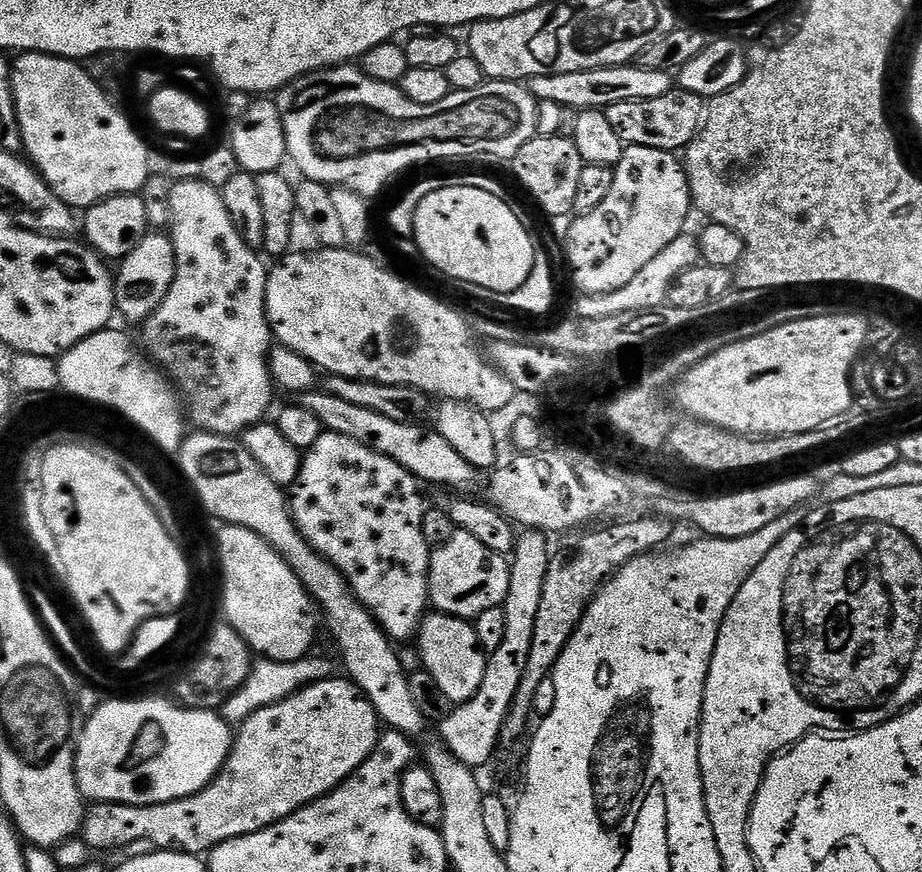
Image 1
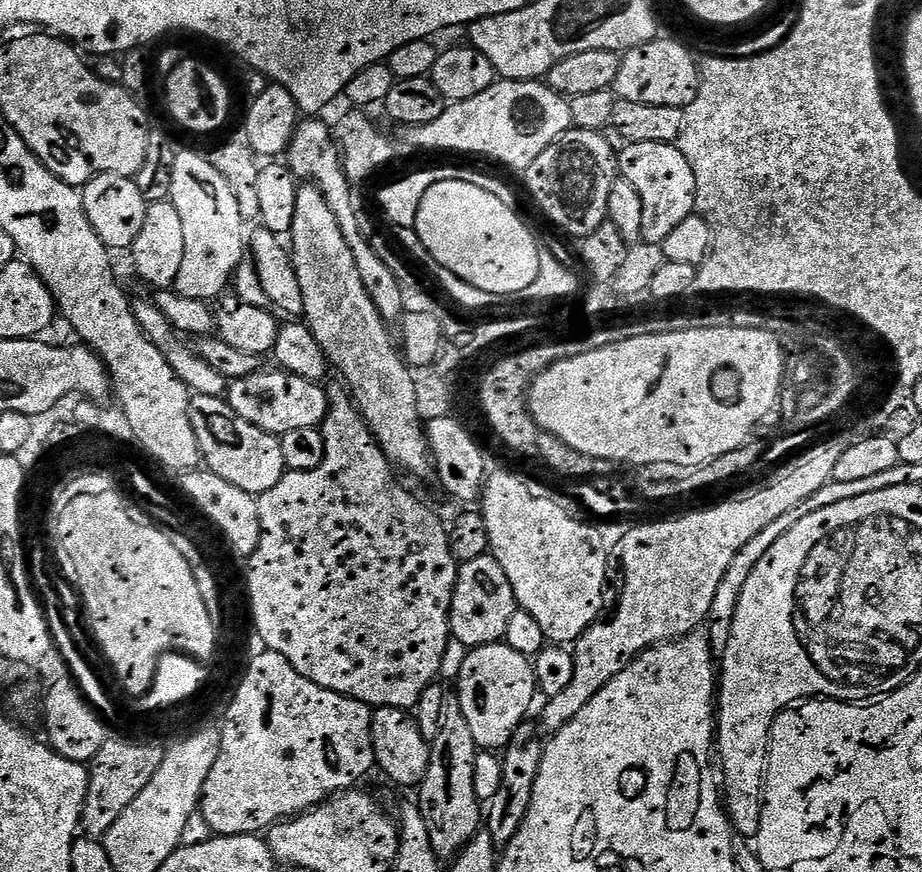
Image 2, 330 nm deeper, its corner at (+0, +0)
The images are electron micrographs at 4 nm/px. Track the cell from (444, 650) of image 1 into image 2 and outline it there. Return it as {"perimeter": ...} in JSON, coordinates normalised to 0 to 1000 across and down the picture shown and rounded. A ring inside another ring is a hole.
{"perimeter":[[[546,736],[528,739],[522,743],[513,743],[508,753],[499,761],[499,817],[505,823],[505,833],[510,833],[510,842],[514,842],[514,851],[521,860],[546,860],[560,845],[561,836],[573,821],[577,806],[584,802],[581,768],[574,753],[562,750],[553,740]]]}

